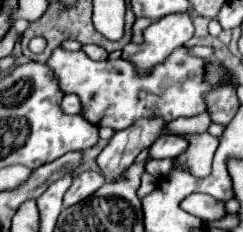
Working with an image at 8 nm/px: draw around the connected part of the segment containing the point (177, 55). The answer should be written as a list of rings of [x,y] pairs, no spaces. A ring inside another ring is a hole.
[[[187,46],[177,48],[163,64],[159,64],[147,78],[135,76],[131,62],[127,60],[91,60],[83,50],[69,52],[55,48],[47,64],[59,78],[59,86],[65,94],[77,94],[83,102],[83,118],[93,126],[109,126],[113,130],[125,130],[139,118],[163,118],[171,122],[175,118],[191,118],[207,112],[205,96],[215,88],[207,76],[207,64],[211,60],[189,54]]]

